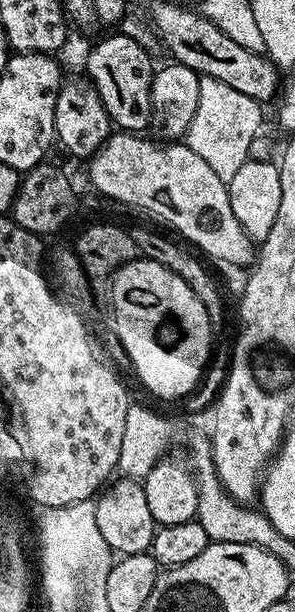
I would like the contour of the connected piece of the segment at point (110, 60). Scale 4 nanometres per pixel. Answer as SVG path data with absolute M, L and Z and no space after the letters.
M121 34L106 36L90 52L86 60L85 75L94 84L104 110L108 110L111 125L115 129L135 134L145 133L151 127L154 111L152 110L152 82L156 71L155 57L144 46L132 38Z

